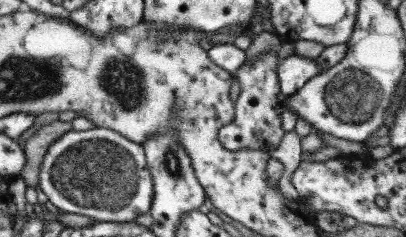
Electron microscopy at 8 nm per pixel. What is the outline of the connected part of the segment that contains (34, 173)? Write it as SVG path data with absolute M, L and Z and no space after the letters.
M54 121L50 125L40 127L32 137L28 137L24 141L24 155L26 155L26 165L20 173L22 183L26 185L26 189L38 189L38 167L42 163L44 153L48 151L48 145L54 143L56 139L60 139L64 133L68 133L72 129L72 123L62 123L62 121Z

